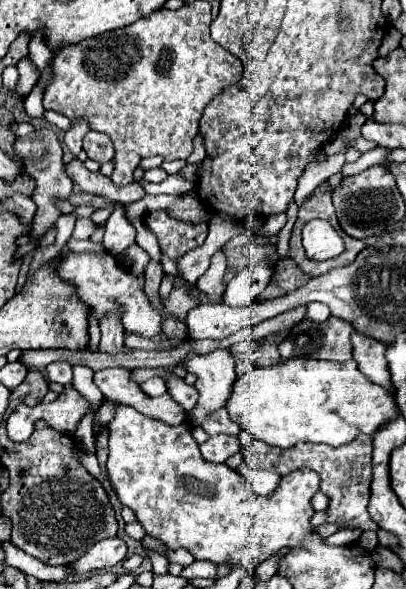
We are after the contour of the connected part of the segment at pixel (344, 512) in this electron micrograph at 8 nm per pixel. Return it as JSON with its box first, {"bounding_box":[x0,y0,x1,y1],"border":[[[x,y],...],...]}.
{"bounding_box":[243,437,377,531],"border":[[[357,437],[349,445],[341,447],[329,447],[321,443],[297,443],[289,449],[277,449],[273,445],[265,445],[265,441],[251,439],[249,447],[243,449],[243,457],[253,469],[267,469],[277,471],[279,475],[297,471],[297,469],[315,469],[315,473],[321,477],[321,493],[329,497],[327,523],[335,523],[349,529],[373,529],[377,531],[377,525],[371,521],[367,513],[369,503],[369,485],[371,485],[371,437]]]}

